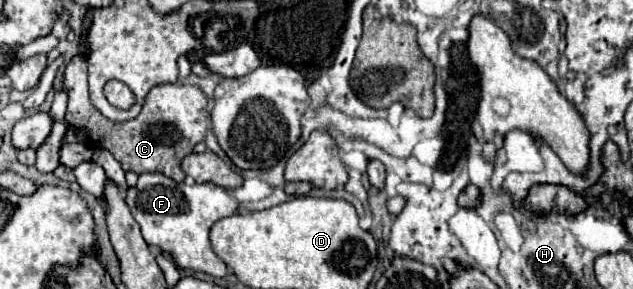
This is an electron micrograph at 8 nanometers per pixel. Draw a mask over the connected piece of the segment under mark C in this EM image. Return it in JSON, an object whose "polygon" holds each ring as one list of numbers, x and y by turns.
{"polygon":[[74,57,64,71,64,89,68,91,68,109,66,123,72,127,82,127,88,133,90,145,108,149,124,167,124,171,142,173,162,173,176,183,182,183,186,173,182,171,182,159,194,153,194,145,204,141,206,131,210,129,210,111,208,97,196,85,184,83,166,83,150,89,142,113,124,123,106,119,90,101,88,95,88,61,84,57]]}

